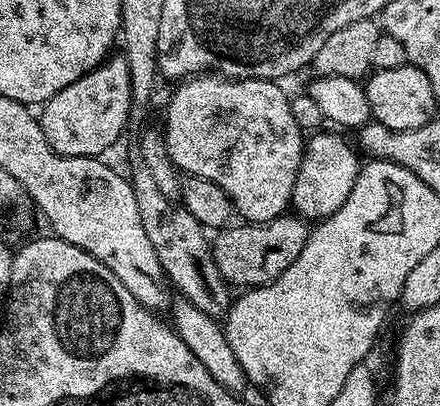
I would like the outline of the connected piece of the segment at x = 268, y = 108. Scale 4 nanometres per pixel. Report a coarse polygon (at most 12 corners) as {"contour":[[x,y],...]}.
{"contour":[[273,80],[175,87],[166,149],[252,224],[291,207],[304,133]]}

